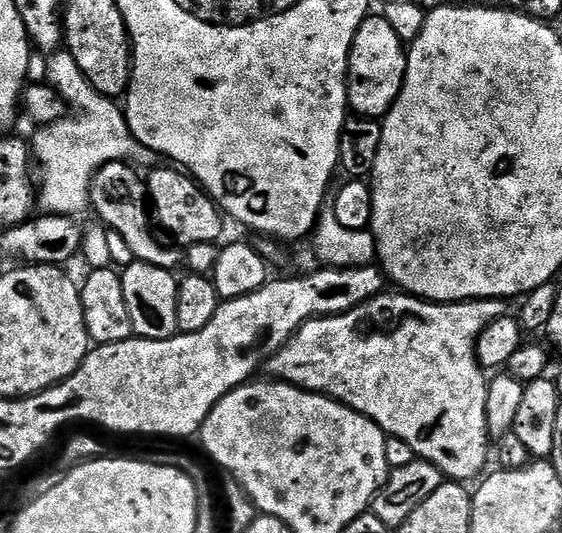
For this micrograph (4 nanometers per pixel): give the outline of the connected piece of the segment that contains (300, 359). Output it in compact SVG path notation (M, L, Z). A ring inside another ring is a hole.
M381 294L373 300L352 311L344 313L343 316L322 316L314 320L307 320L296 334L288 339L277 352L273 353L267 361L267 371L277 381L285 384L295 384L297 388L303 388L305 392L318 392L321 396L331 396L333 400L340 401L347 408L360 412L366 418L370 418L388 436L402 438L414 450L417 457L422 460L429 460L438 470L444 473L445 477L452 482L469 482L488 464L488 385L489 381L484 380L485 369L478 366L476 359L476 344L481 334L497 320L505 315L506 306L504 300L466 300L455 304L437 304L431 300L422 300L411 294L396 294L400 296L388 296Z

